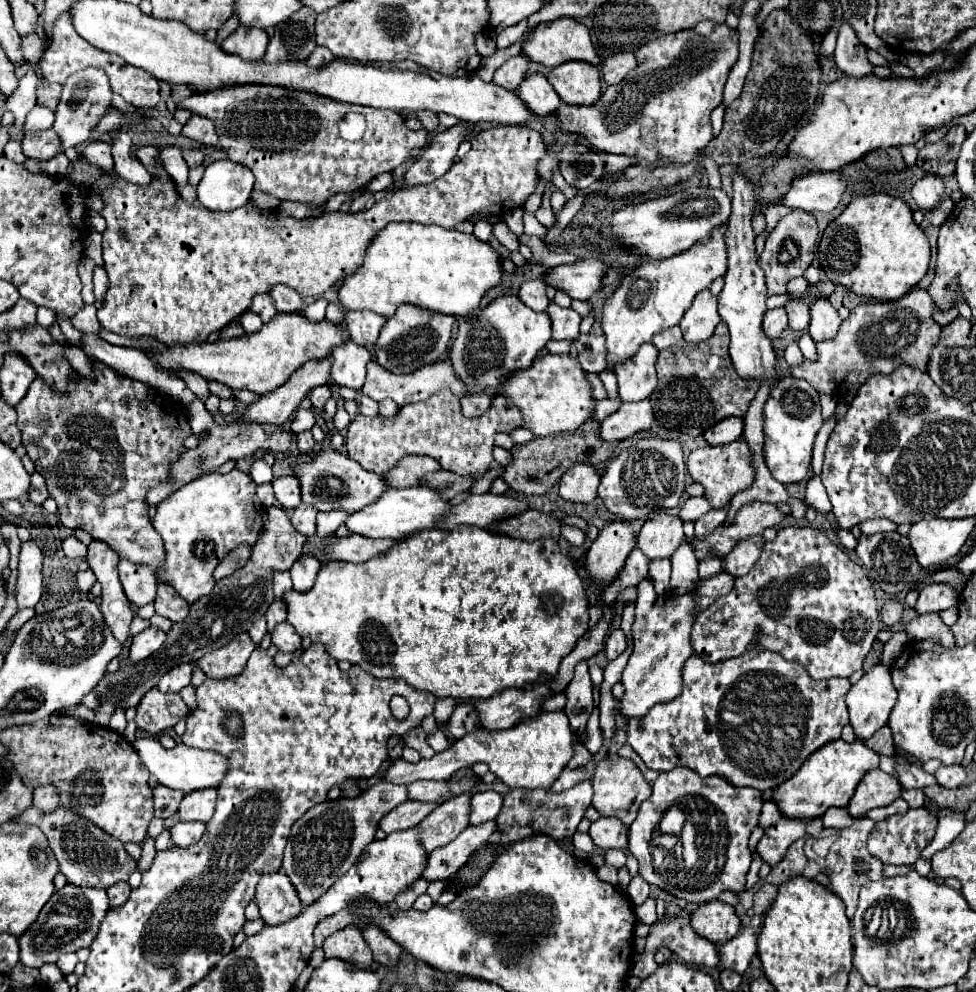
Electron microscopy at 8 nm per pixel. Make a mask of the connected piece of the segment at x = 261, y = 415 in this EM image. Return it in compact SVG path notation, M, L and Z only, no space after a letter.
M331 357L313 359L313 363L305 363L305 367L299 367L285 385L277 387L277 391L271 391L269 395L263 395L261 401L251 403L247 413L237 421L283 425L285 421L289 421L299 403L305 399L307 391L325 385L329 381L329 371L331 371Z

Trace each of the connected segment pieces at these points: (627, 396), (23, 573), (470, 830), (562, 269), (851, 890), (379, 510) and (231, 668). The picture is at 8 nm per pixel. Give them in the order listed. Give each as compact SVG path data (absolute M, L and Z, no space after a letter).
M643 343L631 359L613 367L621 401L635 403L647 399L653 393L653 389L657 387L655 359L657 349L651 343Z
M27 541L21 545L21 557L19 557L19 579L15 597L19 607L35 607L43 593L43 579L41 579L41 567L43 567L43 553L33 543Z
M487 821L481 825L471 825L465 831L461 831L461 835L457 839L453 839L449 845L433 851L427 859L427 867L421 875L421 879L425 881L443 881L447 877L451 877L461 865L465 865L465 861L473 855L473 851L477 847L481 847L483 843L487 843L487 839L491 837L491 833L497 831L495 821Z
M583 259L577 263L561 264L544 274L544 282L562 290L571 299L589 299L601 287L607 263L599 259Z
M861 817L861 819L855 819L853 825L847 827L847 829L823 829L821 837L833 837L835 839L833 845L831 845L831 851L829 851L827 859L821 859L821 857L817 857L813 853L813 849L811 849L813 839L807 839L807 843L805 843L805 855L807 855L807 859L817 861L817 865L821 867L821 871L829 877L829 887L847 905L847 917L849 919L853 919L853 915L855 915L857 895L859 895L861 885L865 885L869 881L879 881L883 877L883 867L885 865L867 851L867 839L869 839L869 833L871 833L873 825L875 823L871 819Z
M411 487L411 489L389 489L377 503L371 503L369 507L363 507L361 511L355 511L353 515L347 515L345 527L351 533L363 535L363 537L401 537L409 535L413 531L423 531L435 527L435 523L443 521L449 513L451 505L439 497L439 491L429 487Z
M247 633L237 635L233 643L227 643L225 647L219 647L217 651L209 651L209 655L203 655L197 665L199 669L211 677L211 679L227 679L237 675L253 653L255 643L249 639Z

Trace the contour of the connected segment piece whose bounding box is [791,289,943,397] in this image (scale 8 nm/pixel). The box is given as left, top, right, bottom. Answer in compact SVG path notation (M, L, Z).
M913 289L907 297L893 303L861 303L841 323L839 333L831 341L817 343L817 361L805 359L805 363L791 369L795 377L809 381L817 391L847 395L853 387L865 383L873 373L893 373L899 365L911 365L927 371L927 359L933 345L939 341L941 325L933 321L931 311L937 309L925 289Z

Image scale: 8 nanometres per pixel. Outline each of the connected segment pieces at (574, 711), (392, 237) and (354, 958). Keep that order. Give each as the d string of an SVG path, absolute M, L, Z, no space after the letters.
M581 661L581 665L575 667L575 677L571 679L571 683L565 689L565 713L569 717L569 725L571 729L575 729L575 733L583 733L589 721L589 715L593 711L593 683L587 671L587 661Z
M389 223L381 229L369 251L365 251L365 263L357 273L347 275L339 285L339 301L345 309L369 309L383 317L393 317L401 303L411 303L423 309L441 311L447 315L467 315L479 309L479 299L491 287L501 281L499 255L489 243L481 243L475 235L465 235L455 229L443 229L439 225L421 223Z
M345 927L345 929L333 933L331 937L327 937L323 951L325 951L327 959L329 957L341 959L341 961L353 963L355 967L361 967L361 969L367 969L373 963L371 949L365 943L365 939L357 927Z

